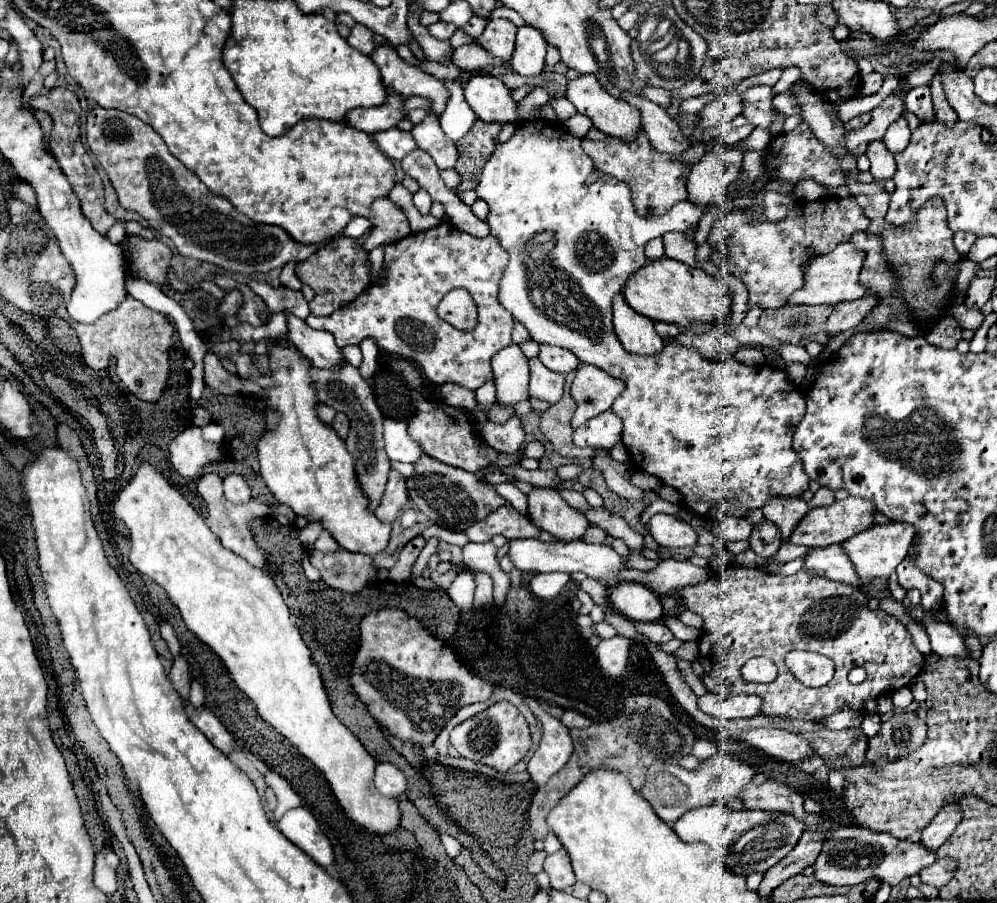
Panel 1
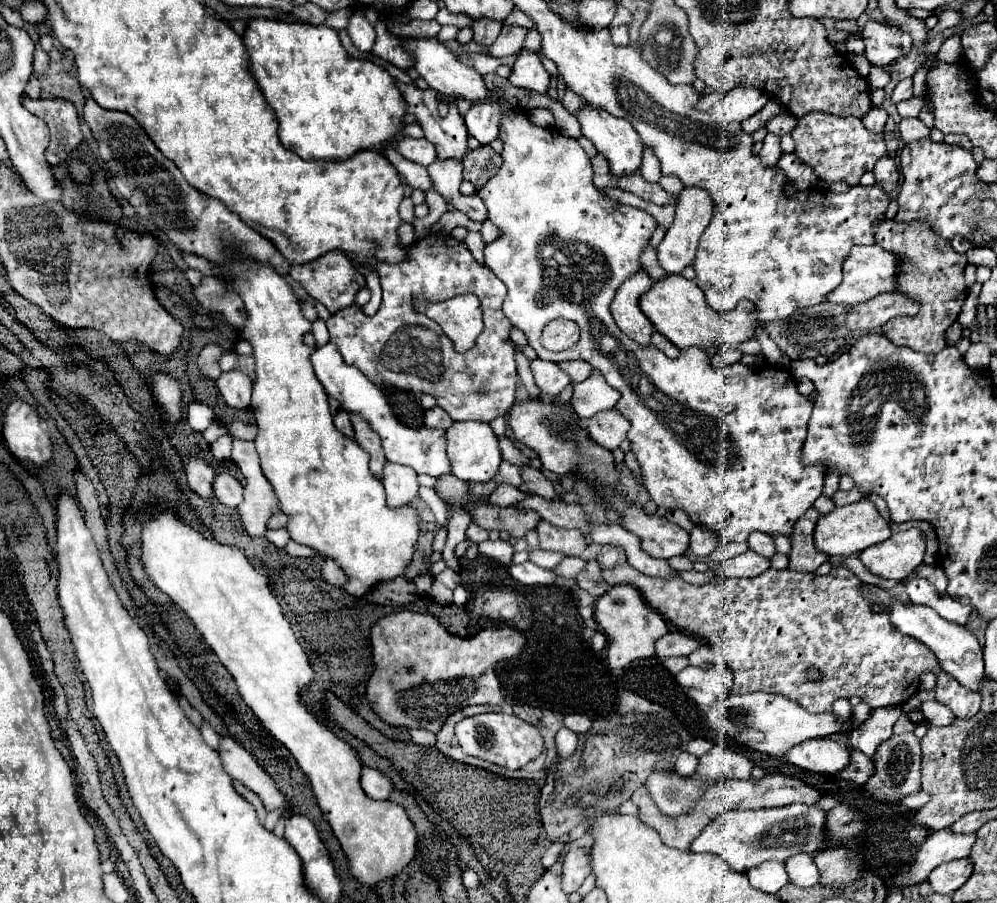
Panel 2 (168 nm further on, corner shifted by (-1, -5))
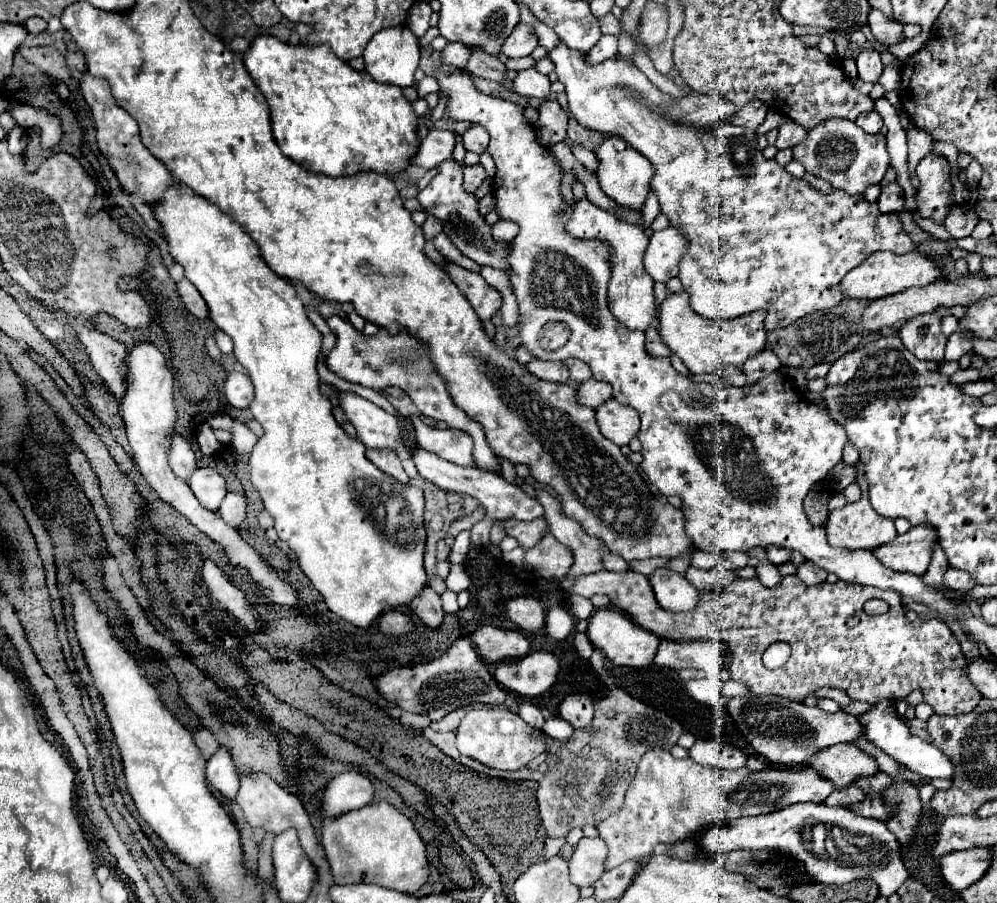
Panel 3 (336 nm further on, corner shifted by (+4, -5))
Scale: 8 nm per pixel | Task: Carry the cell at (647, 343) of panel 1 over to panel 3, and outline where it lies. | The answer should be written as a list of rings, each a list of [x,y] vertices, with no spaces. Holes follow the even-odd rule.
[[[587,198],[575,204],[575,214],[567,224],[567,232],[575,238],[601,238],[613,248],[613,278],[609,280],[609,310],[621,324],[629,330],[645,332],[655,320],[655,296],[653,296],[653,278],[643,268],[643,254],[649,242],[649,236],[635,224],[619,220],[615,214],[605,212],[593,206]]]

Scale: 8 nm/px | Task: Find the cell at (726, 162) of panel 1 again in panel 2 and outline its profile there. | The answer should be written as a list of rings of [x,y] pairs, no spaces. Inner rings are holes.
[[[682,190],[676,204],[676,218],[658,246],[658,262],[668,274],[680,274],[694,262],[698,240],[710,222],[710,214],[714,214],[714,202],[710,202],[710,196],[704,190]]]

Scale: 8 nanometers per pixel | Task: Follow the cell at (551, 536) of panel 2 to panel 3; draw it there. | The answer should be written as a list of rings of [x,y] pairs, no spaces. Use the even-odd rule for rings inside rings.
[[[549,532],[545,538],[541,538],[541,542],[537,542],[537,546],[527,550],[525,562],[531,564],[543,578],[561,578],[569,572],[573,556]]]

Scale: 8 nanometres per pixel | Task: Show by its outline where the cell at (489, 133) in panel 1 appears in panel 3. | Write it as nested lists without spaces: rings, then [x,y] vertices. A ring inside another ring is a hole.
[[[481,164],[465,166],[463,176],[465,176],[465,180],[463,180],[463,190],[471,194],[471,192],[473,192],[473,190],[475,190],[483,180],[485,180],[485,168],[483,168]]]

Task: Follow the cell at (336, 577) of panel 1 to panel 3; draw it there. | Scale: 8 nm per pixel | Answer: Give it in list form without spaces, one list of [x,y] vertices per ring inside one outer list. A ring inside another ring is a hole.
[[[425,586],[425,590],[421,590],[421,594],[417,598],[413,598],[413,602],[409,602],[407,606],[411,612],[415,612],[425,626],[439,626],[443,620],[443,608],[441,608],[441,600],[439,594],[433,592],[429,586]]]

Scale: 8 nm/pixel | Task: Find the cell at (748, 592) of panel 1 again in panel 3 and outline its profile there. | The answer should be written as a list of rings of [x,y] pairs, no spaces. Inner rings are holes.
[[[599,570],[597,574],[581,574],[581,578],[573,580],[569,592],[585,598],[607,594],[615,608],[627,612],[641,628],[659,638],[721,642],[731,656],[731,678],[743,682],[753,694],[777,694],[803,702],[815,690],[829,686],[845,690],[851,700],[875,704],[879,700],[903,700],[919,688],[935,714],[945,716],[969,714],[981,700],[979,690],[961,672],[965,656],[949,626],[939,618],[907,622],[901,596],[893,590],[877,590],[845,580],[805,586],[796,575],[785,576],[773,588],[763,586],[757,578],[735,578],[719,592],[699,590],[701,602],[697,610],[681,614],[661,610],[647,576],[637,572]],[[871,598],[885,600],[889,610],[879,616],[865,614],[863,604]],[[849,616],[859,618],[855,628],[845,626]],[[773,642],[791,644],[789,662],[779,670],[767,670],[761,662],[765,648]]]

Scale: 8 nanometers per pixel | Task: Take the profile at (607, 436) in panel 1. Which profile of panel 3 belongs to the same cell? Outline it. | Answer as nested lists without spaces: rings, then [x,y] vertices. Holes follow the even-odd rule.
[[[613,398],[595,410],[595,418],[601,434],[617,446],[629,444],[639,430],[639,414]]]

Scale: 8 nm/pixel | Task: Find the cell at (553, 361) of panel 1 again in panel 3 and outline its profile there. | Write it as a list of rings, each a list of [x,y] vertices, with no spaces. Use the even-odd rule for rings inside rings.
[[[567,358],[567,360],[565,360],[565,366],[569,368],[569,372],[571,372],[571,380],[573,380],[573,382],[585,382],[585,380],[591,378],[591,370],[589,370],[589,366],[587,366],[585,362],[581,362],[581,360]]]

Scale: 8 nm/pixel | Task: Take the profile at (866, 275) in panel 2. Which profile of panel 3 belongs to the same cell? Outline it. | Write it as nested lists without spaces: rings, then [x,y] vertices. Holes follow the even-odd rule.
[[[877,252],[865,258],[861,266],[855,266],[845,274],[841,280],[841,292],[845,298],[857,298],[857,300],[875,300],[883,296],[891,296],[897,292],[903,292],[911,286],[927,286],[935,282],[941,276],[937,266],[929,258],[925,258],[921,252],[911,252],[911,254],[889,254],[889,252]]]

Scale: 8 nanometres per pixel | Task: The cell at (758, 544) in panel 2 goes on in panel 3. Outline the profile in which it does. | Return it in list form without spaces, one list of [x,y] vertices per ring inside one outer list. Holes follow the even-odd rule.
[[[769,546],[769,550],[765,550],[765,552],[767,552],[767,560],[773,562],[773,564],[783,564],[783,562],[787,562],[791,558],[789,550],[777,548],[777,546]]]

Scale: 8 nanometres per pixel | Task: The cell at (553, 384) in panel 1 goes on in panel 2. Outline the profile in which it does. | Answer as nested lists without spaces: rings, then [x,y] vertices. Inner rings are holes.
[[[536,358],[530,362],[530,368],[532,368],[532,374],[536,378],[540,392],[548,398],[558,396],[568,384],[572,384],[570,376],[566,372],[562,372],[556,362],[546,362],[546,360]]]

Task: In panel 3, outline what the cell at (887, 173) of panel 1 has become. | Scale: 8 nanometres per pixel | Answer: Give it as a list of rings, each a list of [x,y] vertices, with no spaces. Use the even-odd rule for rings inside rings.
[[[891,182],[881,188],[879,200],[877,200],[879,210],[885,212],[899,212],[903,210],[903,188],[897,182]]]

